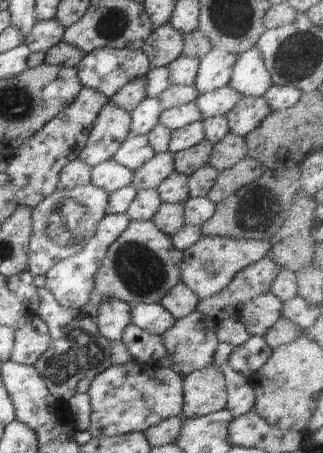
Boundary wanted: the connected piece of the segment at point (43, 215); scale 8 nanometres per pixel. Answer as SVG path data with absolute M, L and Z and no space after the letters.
M93 183L67 189L59 187L32 208L32 226L28 271L33 275L47 274L55 264L83 250L85 242L95 234L98 222L106 215L108 192Z

